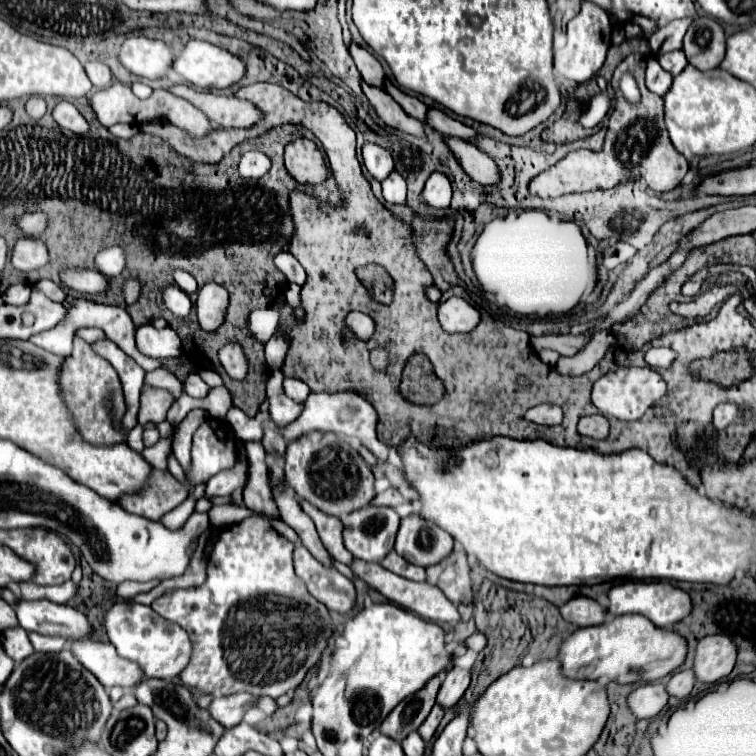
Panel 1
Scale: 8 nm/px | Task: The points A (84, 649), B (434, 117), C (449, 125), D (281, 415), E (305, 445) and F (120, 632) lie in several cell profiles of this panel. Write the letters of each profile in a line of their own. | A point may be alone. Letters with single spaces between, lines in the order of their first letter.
A
B C
D
E
F

